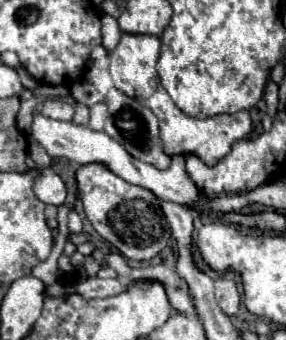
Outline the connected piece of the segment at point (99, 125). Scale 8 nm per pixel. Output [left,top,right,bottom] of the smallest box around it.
[88,104,108,130]

